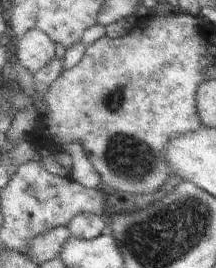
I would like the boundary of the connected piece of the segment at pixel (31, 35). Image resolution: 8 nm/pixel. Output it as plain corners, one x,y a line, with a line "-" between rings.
30,30
16,40
18,63
35,73
54,61
56,45
40,30

